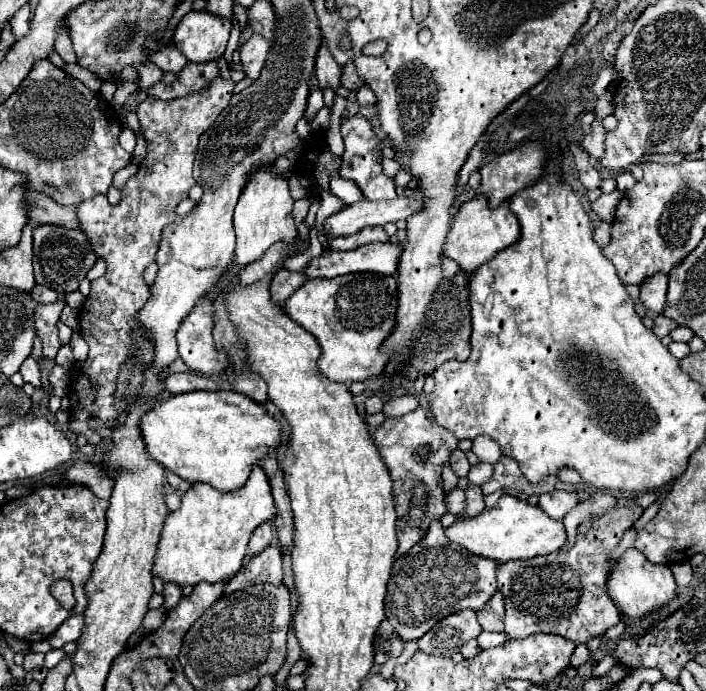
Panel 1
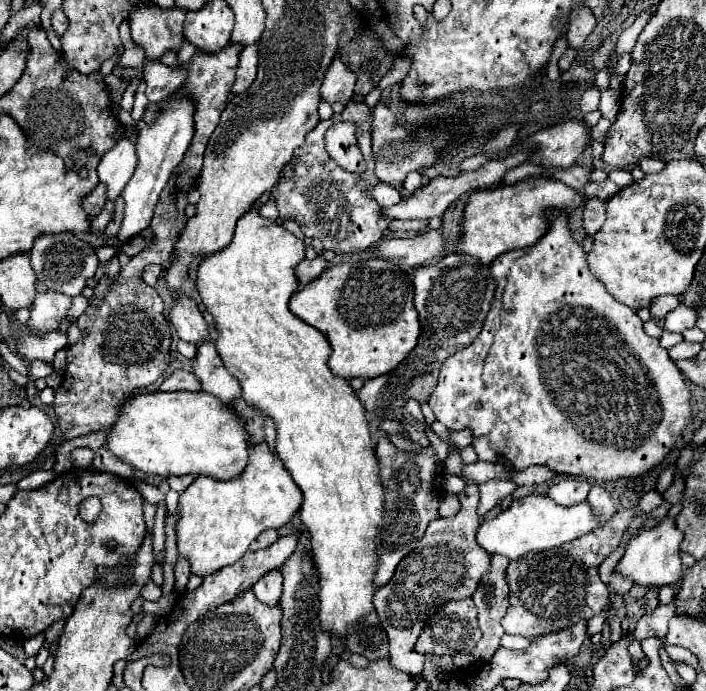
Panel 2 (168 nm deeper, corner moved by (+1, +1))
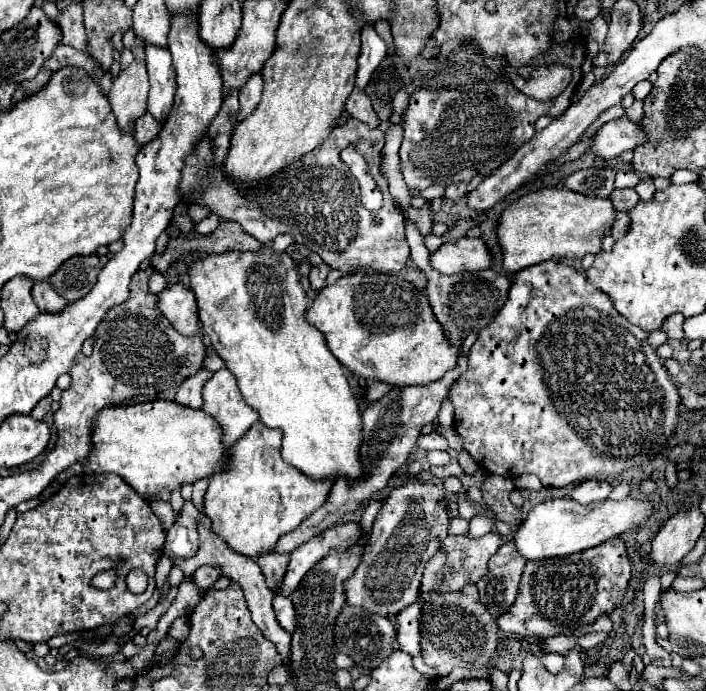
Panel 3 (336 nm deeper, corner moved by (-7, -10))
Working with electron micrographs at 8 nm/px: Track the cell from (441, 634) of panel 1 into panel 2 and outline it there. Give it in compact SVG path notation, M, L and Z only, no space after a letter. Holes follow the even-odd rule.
M464 598L464 600L452 600L448 604L442 604L438 608L438 612L434 612L428 620L428 624L424 624L424 630L416 642L416 652L420 654L436 654L436 656L456 656L456 654L468 654L474 650L474 646L478 644L478 640L482 638L480 626L478 626L478 612L476 606L472 602L472 598Z

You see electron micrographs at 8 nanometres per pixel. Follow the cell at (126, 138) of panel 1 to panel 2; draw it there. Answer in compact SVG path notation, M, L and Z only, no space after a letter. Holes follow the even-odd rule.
M122 138L112 148L112 152L102 156L98 166L98 176L100 182L106 184L108 199L112 202L116 202L116 198L120 196L134 168L136 168L136 148L128 138Z

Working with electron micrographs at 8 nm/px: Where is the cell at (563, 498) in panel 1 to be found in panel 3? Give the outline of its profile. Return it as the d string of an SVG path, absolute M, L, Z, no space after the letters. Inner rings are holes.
M586 479L584 483L576 485L570 491L570 499L574 499L580 505L590 505L596 501L604 501L608 497L608 493L612 491L612 485L604 479Z

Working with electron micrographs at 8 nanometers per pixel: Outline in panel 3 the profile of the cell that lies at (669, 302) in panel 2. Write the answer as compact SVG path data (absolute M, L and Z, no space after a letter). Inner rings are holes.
M676 313L676 315L670 315L666 321L664 321L664 333L668 335L668 339L682 339L684 337L684 331L682 331L682 321L684 321L684 315Z

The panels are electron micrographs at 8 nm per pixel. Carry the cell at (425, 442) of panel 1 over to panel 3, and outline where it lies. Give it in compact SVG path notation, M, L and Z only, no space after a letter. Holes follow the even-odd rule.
M409 478L402 487L390 489L376 515L374 529L364 549L362 563L346 585L346 597L352 607L362 607L368 613L392 617L418 599L418 587L424 565L438 551L442 539L448 535L448 498L441 483L433 479L424 482Z

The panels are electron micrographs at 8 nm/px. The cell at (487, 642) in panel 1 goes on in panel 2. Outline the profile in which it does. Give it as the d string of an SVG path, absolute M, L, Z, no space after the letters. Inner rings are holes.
M508 634L502 638L502 646L506 646L506 648L526 648L526 646L530 646L532 642L536 642L536 638L534 638L534 640L528 640L528 638L508 636Z

